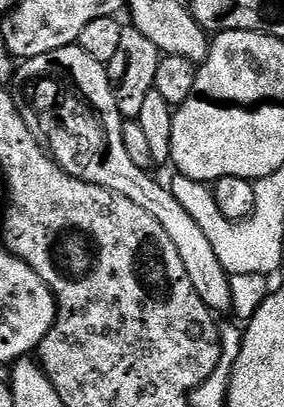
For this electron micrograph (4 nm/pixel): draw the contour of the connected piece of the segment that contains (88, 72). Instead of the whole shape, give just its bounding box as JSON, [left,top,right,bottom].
[17,43,234,315]

